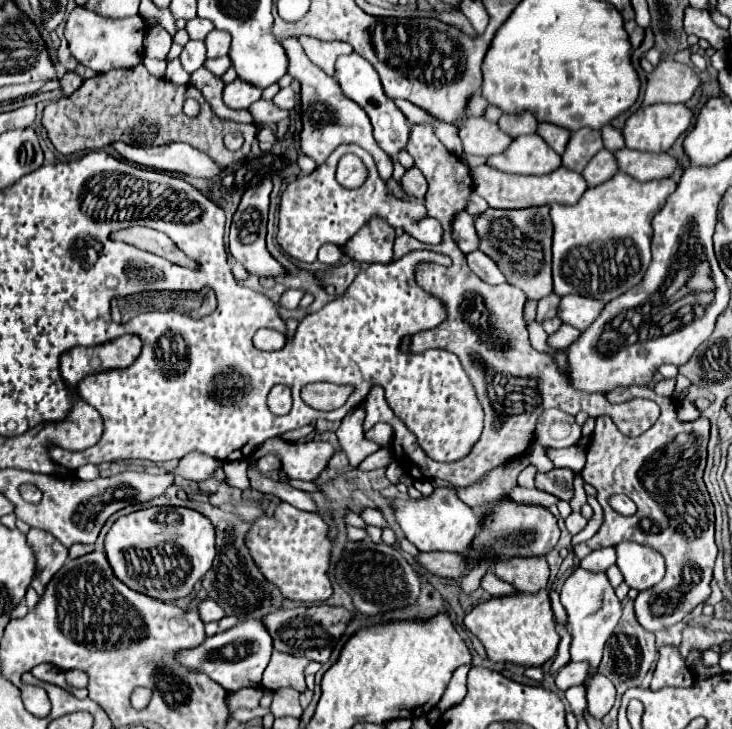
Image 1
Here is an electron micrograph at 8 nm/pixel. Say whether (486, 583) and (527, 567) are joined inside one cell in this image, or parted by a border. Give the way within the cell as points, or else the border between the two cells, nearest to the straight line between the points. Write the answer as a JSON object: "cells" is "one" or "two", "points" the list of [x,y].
{"cells":"two","points":[[491,570],[501,580],[507,581],[507,584],[510,584],[516,591]]}

